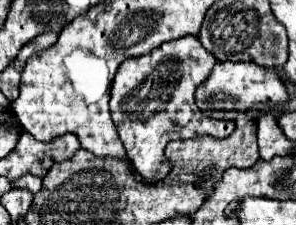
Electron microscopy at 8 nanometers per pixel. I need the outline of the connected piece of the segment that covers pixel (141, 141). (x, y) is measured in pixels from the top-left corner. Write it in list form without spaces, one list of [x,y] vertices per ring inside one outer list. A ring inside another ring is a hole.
[[[182,36],[178,40],[164,42],[152,52],[128,58],[120,64],[110,90],[110,114],[128,160],[146,180],[156,182],[170,172],[170,164],[164,158],[164,146],[170,140],[204,134],[226,138],[234,132],[234,120],[208,118],[194,104],[194,90],[210,76],[214,64],[214,54],[202,50],[196,36]]]

